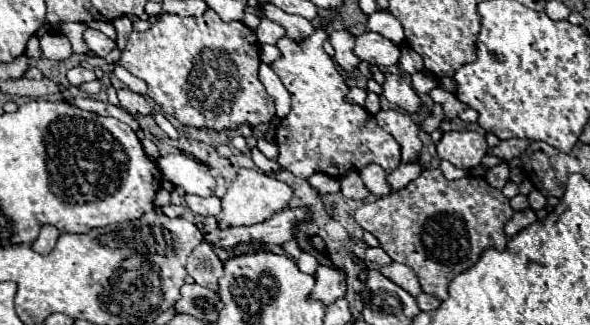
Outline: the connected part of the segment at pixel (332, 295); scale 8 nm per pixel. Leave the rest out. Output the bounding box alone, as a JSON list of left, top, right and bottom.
[310,265,346,305]

